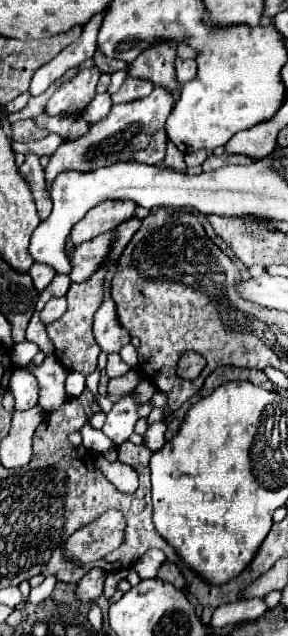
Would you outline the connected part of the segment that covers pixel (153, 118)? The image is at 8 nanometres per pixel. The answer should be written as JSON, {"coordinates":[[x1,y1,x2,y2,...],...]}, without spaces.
{"coordinates":[[156,86,152,90,152,94,146,96,146,98,140,98,140,100,134,100,134,102,128,102,128,104,112,106,108,118,90,126,90,132,86,136,82,136,78,140,62,142,60,148,52,154,48,166,44,168,46,190,50,190,52,180,66,170,90,172,90,170,98,170,98,168,104,168,104,166,112,166,116,162,128,162,134,152,148,146,152,134,158,128,164,128,166,116,170,114,172,108,174,108,174,96,172,96,170,90,164,90,162,86]]}

